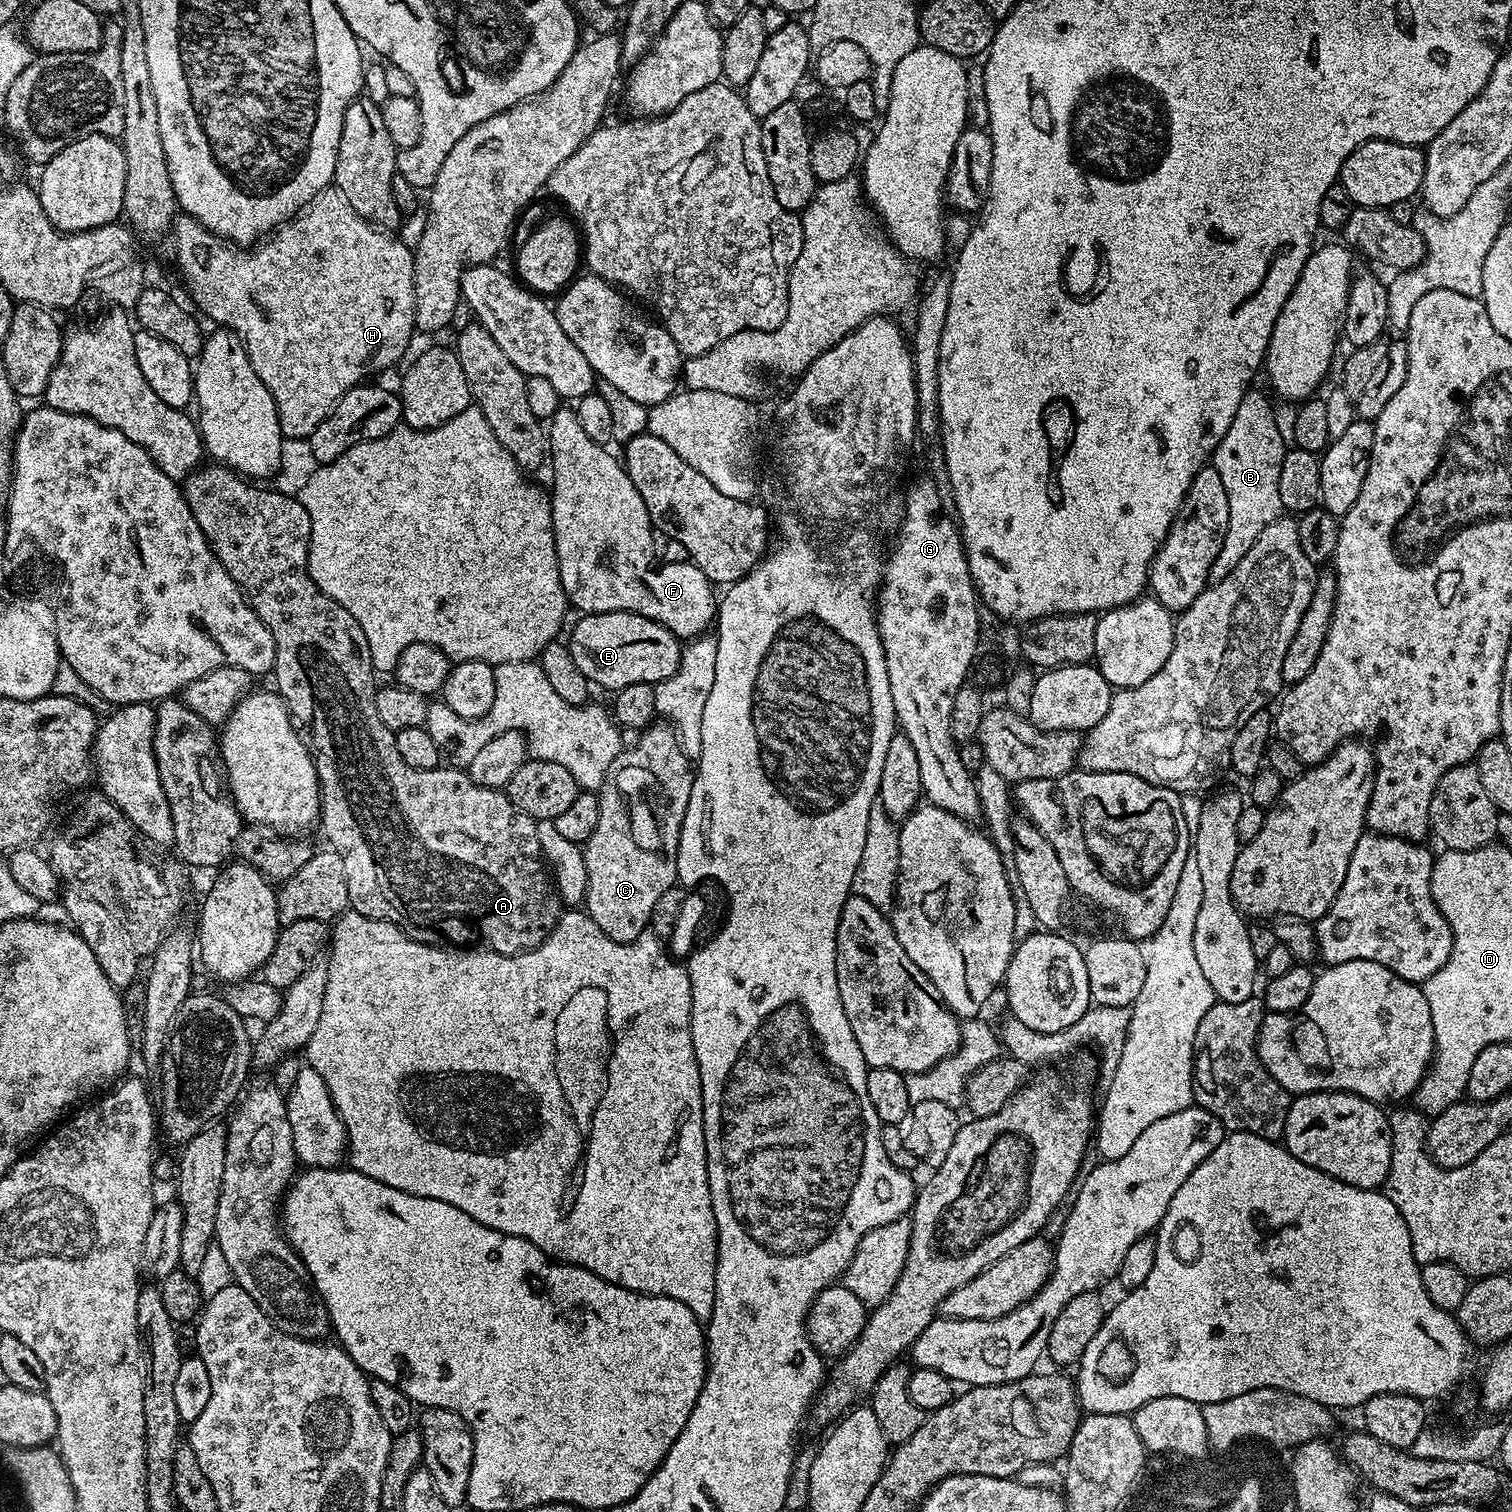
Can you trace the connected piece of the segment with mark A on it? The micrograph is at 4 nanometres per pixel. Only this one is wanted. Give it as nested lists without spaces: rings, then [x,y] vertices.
[[[205,466],[197,467],[185,476],[182,480],[182,493],[184,501],[190,506],[190,514],[194,514],[194,522],[198,522],[198,526],[202,530],[202,534],[206,538],[209,548],[212,549],[213,554],[218,558],[218,562],[222,562],[222,566],[226,570],[226,574],[230,574],[230,578],[234,578],[234,582],[240,587],[241,593],[246,597],[252,609],[258,614],[258,618],[272,631],[274,638],[274,646],[276,647],[276,666],[274,669],[274,677],[276,676],[275,689],[280,693],[284,699],[284,704],[288,707],[288,713],[292,719],[294,730],[298,734],[298,738],[303,744],[308,747],[308,753],[316,762],[316,773],[320,778],[320,809],[322,811],[322,825],[324,824],[324,832],[328,835],[328,840],[331,847],[342,858],[342,866],[346,866],[346,890],[348,891],[348,902],[352,912],[362,914],[366,918],[374,918],[375,920],[388,920],[391,924],[398,924],[401,926],[409,926],[408,924],[436,924],[436,928],[444,936],[452,936],[451,943],[456,946],[464,946],[469,943],[468,940],[472,935],[477,932],[481,936],[483,943],[495,949],[496,952],[506,953],[508,955],[515,955],[518,952],[526,952],[530,948],[536,948],[541,942],[548,937],[556,926],[557,920],[562,915],[562,901],[554,887],[553,881],[550,879],[549,873],[542,867],[542,853],[540,851],[540,843],[538,842],[538,834],[536,833],[537,821],[533,820],[531,816],[527,816],[524,812],[519,812],[515,806],[508,800],[507,795],[503,791],[494,788],[482,788],[471,782],[467,771],[453,768],[451,766],[441,766],[434,770],[414,770],[414,766],[406,766],[406,762],[402,762],[402,757],[398,754],[398,746],[396,745],[396,733],[389,730],[382,722],[382,718],[378,718],[378,710],[376,709],[376,694],[378,691],[377,673],[372,667],[372,659],[370,658],[370,650],[366,642],[366,634],[362,634],[362,626],[356,619],[354,619],[347,610],[338,602],[334,602],[328,595],[321,592],[316,584],[310,578],[308,573],[308,544],[310,543],[310,534],[312,527],[310,526],[310,514],[306,514],[306,506],[300,504],[299,499],[295,495],[284,495],[277,490],[270,490],[264,492],[259,496],[254,489],[251,488],[251,483],[245,482],[237,473],[229,470],[224,466],[212,466],[216,468],[204,468]]]

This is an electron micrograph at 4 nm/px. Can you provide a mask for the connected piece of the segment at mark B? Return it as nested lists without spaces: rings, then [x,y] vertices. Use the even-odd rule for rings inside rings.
[[[1249,390],[1245,392],[1242,402],[1238,402],[1238,410],[1234,413],[1234,422],[1230,422],[1230,430],[1222,438],[1222,442],[1216,447],[1216,451],[1210,457],[1211,467],[1218,470],[1222,477],[1222,487],[1226,489],[1226,498],[1230,501],[1230,522],[1226,526],[1226,538],[1222,542],[1222,550],[1212,567],[1211,579],[1213,581],[1226,578],[1242,558],[1246,558],[1246,550],[1258,542],[1258,534],[1270,526],[1270,522],[1281,519],[1284,507],[1282,498],[1278,498],[1278,474],[1282,474],[1282,462],[1286,451],[1286,443],[1279,433],[1276,424],[1277,413],[1268,406],[1268,400],[1260,392]]]

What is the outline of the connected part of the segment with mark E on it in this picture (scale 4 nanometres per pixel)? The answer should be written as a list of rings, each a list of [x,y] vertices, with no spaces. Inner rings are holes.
[[[593,612],[579,617],[581,620],[572,628],[572,637],[566,640],[569,654],[574,658],[574,666],[593,685],[600,688],[619,690],[635,684],[655,686],[660,680],[670,677],[676,670],[680,655],[681,643],[668,629],[650,618],[639,616],[636,612]]]

